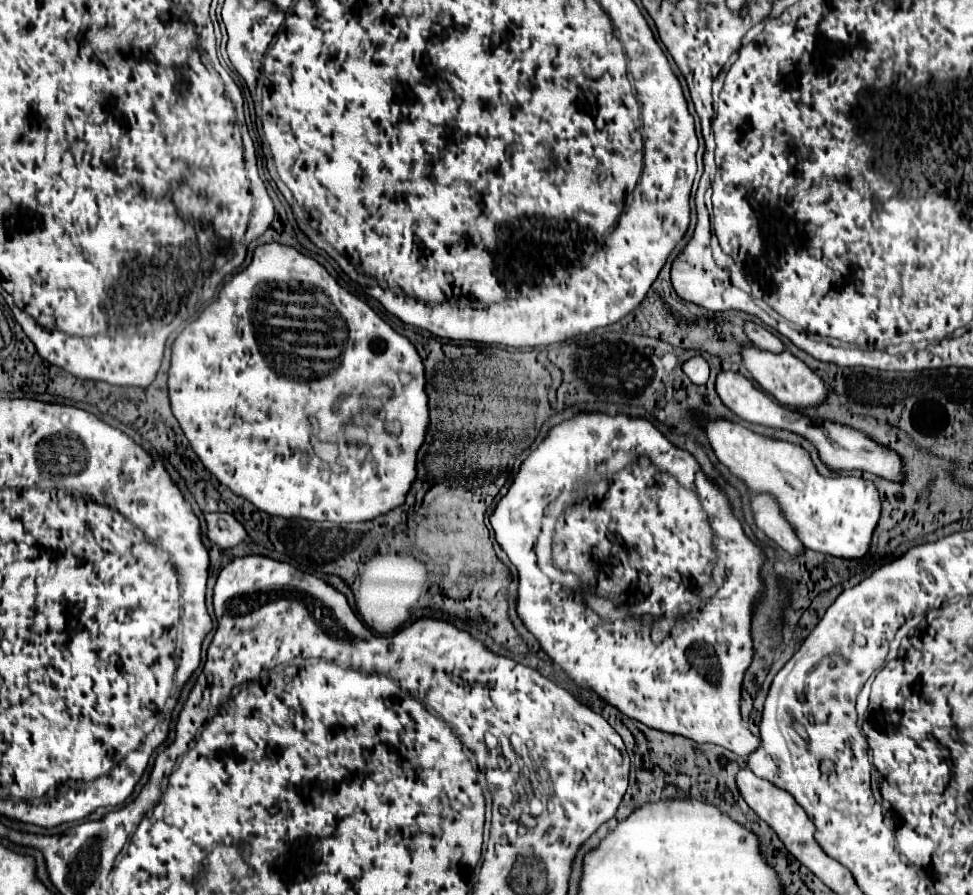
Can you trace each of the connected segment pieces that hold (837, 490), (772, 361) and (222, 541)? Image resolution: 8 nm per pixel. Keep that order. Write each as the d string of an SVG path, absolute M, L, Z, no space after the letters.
M699 410L689 412L705 432L715 458L755 492L773 494L791 520L805 548L843 560L861 560L869 554L871 536L881 518L881 494L871 480L857 476L825 478L811 462L811 454L791 442L761 436L737 422L711 420Z
M753 344L749 346L741 346L741 360L745 364L745 368L751 372L751 376L763 386L763 390L767 390L771 396L775 396L783 406L789 408L807 408L807 406L817 406L825 400L827 396L827 384L813 374L799 358L795 358L789 350L783 350L779 354L769 352L769 350L761 350Z
M205 514L207 538L219 548L233 548L245 538L245 528L229 514Z

